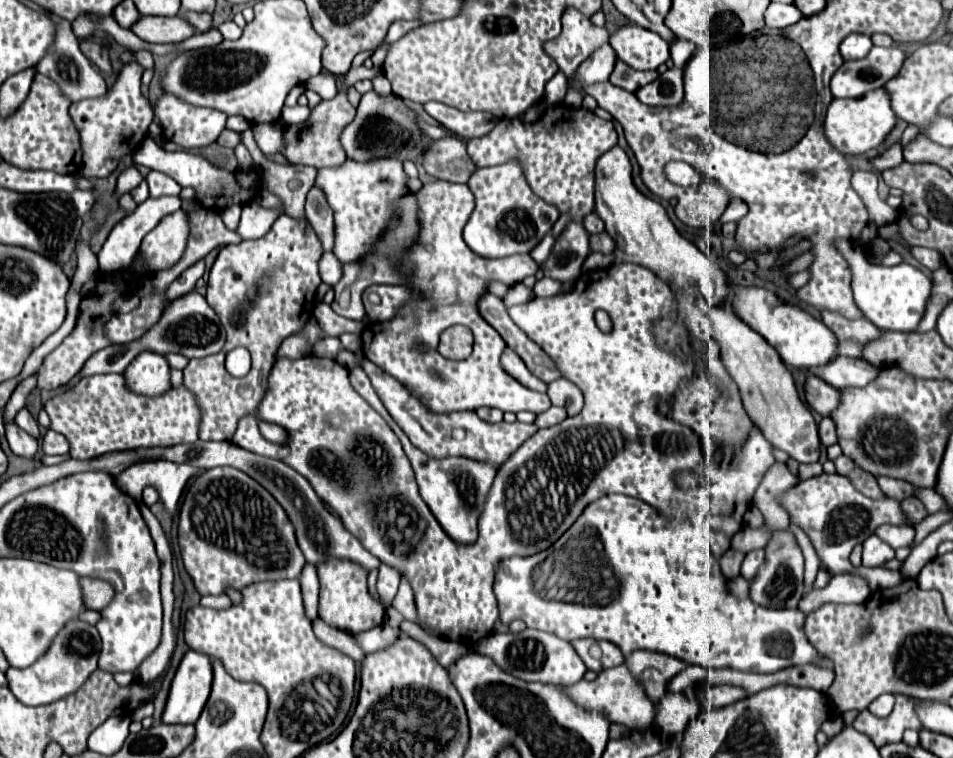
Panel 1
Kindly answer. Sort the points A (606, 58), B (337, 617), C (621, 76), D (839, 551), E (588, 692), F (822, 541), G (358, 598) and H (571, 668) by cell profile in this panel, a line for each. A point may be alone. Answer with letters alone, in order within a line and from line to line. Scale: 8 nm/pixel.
A
B G
C
D F
E
H

